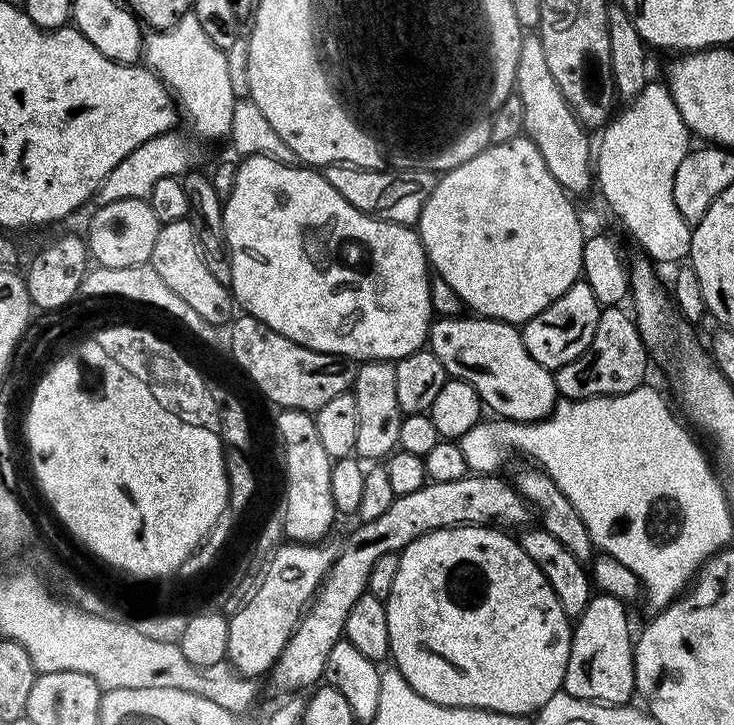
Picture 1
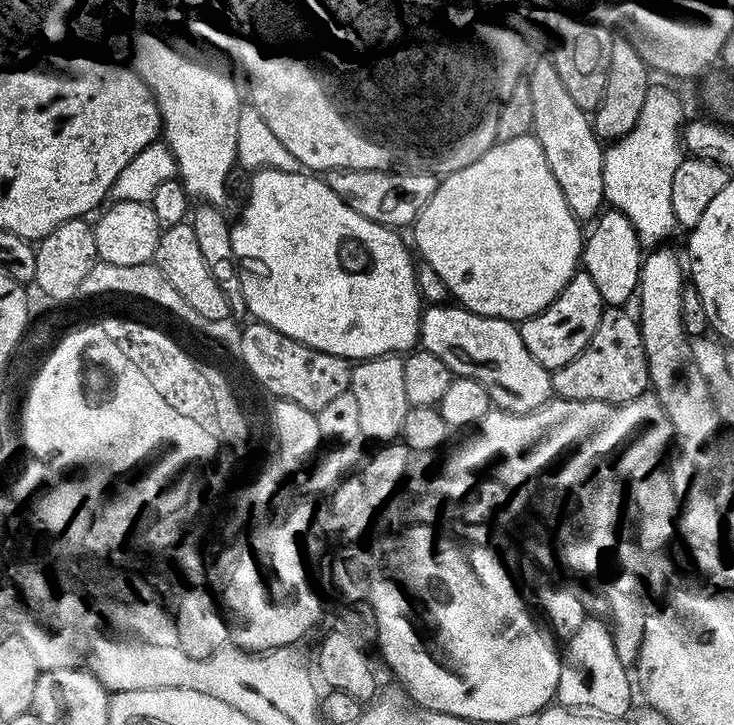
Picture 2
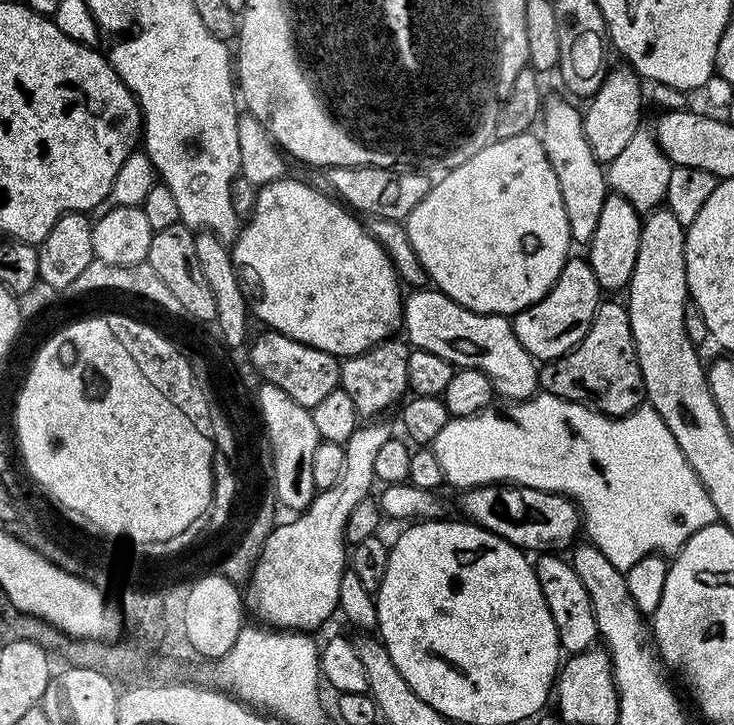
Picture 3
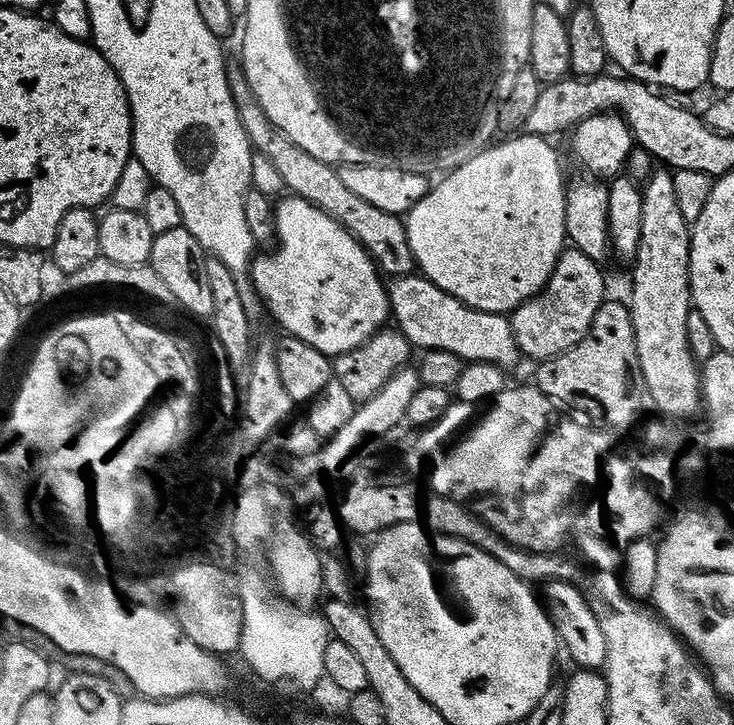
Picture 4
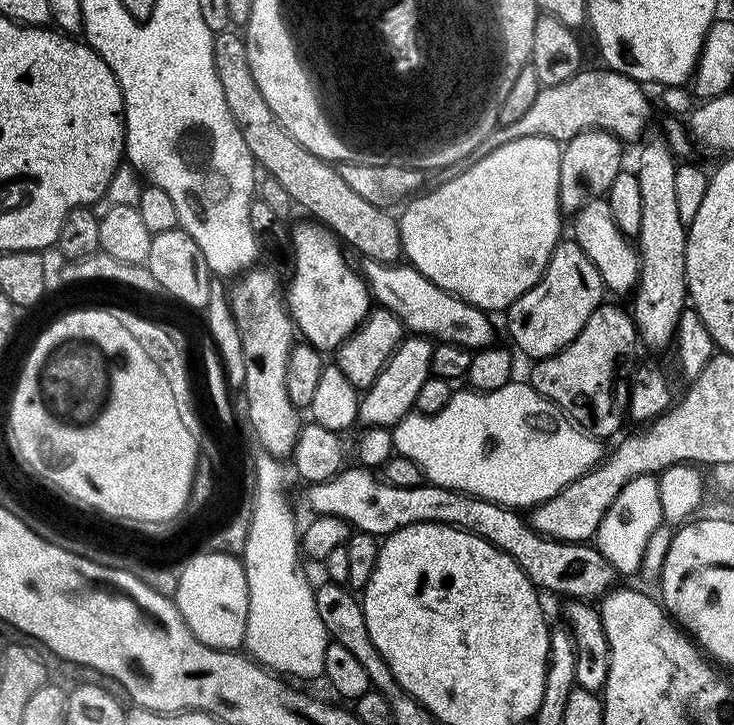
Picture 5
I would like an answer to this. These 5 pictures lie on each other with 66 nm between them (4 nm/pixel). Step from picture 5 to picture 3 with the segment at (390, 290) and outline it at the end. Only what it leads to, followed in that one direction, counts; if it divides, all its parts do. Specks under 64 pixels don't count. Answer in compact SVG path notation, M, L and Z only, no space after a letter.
M429 286L409 291L404 296L402 332L412 348L430 350L430 354L446 358L453 369L482 370L482 374L490 378L493 393L497 397L505 396L505 401L530 400L537 395L538 361L518 342L509 317L475 312Z

